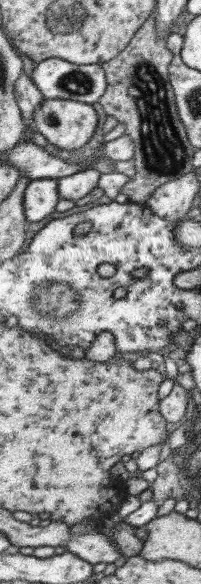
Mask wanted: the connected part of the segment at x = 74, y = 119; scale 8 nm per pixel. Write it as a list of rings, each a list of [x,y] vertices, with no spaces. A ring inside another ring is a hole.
[[[43,100],[33,111],[33,129],[59,149],[80,148],[97,128],[92,105],[77,101]]]

